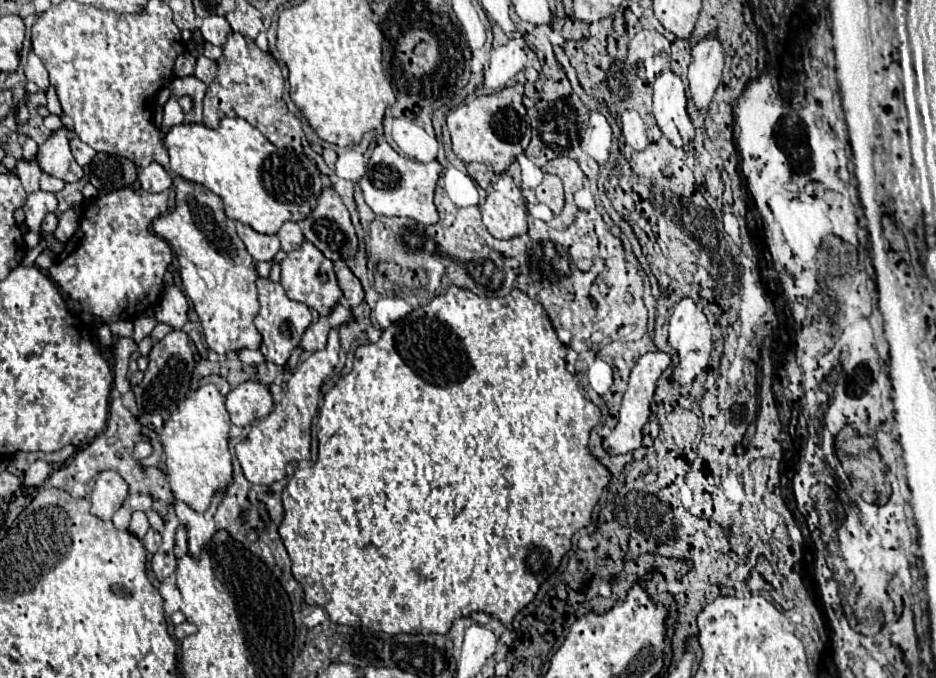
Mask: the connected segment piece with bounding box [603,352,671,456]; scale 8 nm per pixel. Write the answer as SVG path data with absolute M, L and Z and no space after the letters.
M651 352L651 354L643 354L637 364L631 370L629 376L629 386L627 392L623 396L623 404L619 410L619 418L617 418L617 426L613 428L611 436L607 436L603 440L603 448L611 454L611 456L619 456L619 454L627 454L631 450L637 450L641 446L641 428L649 418L649 404L655 392L655 384L659 380L659 376L663 374L663 370L671 364L671 356L665 352Z

